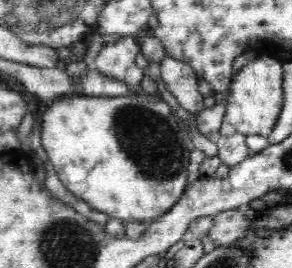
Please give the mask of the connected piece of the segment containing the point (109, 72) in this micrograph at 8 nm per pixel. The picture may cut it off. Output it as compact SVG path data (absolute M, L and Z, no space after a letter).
M122 36L115 43L105 43L94 59L98 72L128 84L128 88L139 92L140 82L148 76L147 69L136 66L136 55L141 47L134 36Z

